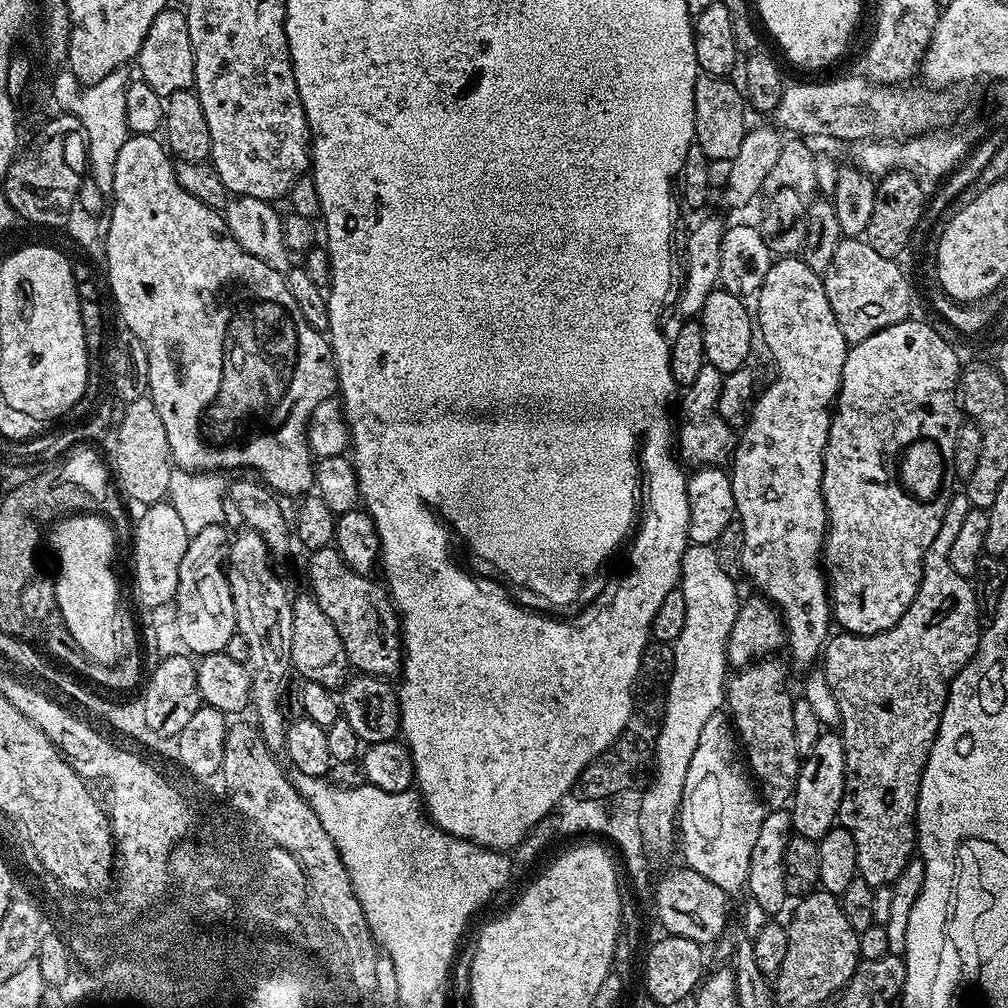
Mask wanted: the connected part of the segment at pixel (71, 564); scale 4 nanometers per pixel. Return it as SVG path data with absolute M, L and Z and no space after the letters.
M69 514L56 520L54 526L55 550L60 552L63 571L60 572L60 604L64 607L69 627L79 640L77 647L81 653L91 652L98 660L114 660L114 643L112 641L112 603L119 590L116 572L112 569L112 555L116 552L116 536L111 523L99 514Z

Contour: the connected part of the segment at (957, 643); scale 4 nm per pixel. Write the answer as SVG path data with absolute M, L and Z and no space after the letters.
M963 490L957 491L950 498L950 502L946 506L946 514L942 518L942 526L938 530L930 550L924 556L924 569L922 570L918 594L914 594L914 602L910 602L906 614L902 614L902 618L893 628L887 628L885 632L879 632L873 636L856 636L853 632L841 631L839 633L840 636L833 635L822 649L822 661L824 660L822 671L826 674L826 682L830 682L830 690L834 690L834 698L838 702L838 710L840 711L839 727L841 729L844 728L844 732L842 731L845 767L844 797L840 803L838 820L846 830L850 830L850 834L856 843L856 849L858 850L856 867L859 879L866 881L871 888L876 889L884 885L893 884L898 878L898 874L902 874L902 870L908 865L908 861L913 859L914 853L917 851L916 803L920 793L920 779L924 773L924 767L928 761L932 743L936 740L936 735L938 734L940 719L948 701L948 687L952 684L954 677L970 663L972 656L976 653L976 648L980 645L980 637L982 635L980 615L982 615L982 609L979 606L976 592L973 588L973 581L967 576L958 574L958 570L954 570L954 566L950 566L950 550L954 546L954 537L958 535L958 530L962 527L962 521L965 520L969 507L968 495Z

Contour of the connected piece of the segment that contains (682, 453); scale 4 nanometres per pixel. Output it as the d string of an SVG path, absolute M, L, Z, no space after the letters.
M706 362L702 366L702 371L694 378L694 382L690 382L690 386L683 389L684 401L680 404L680 424L678 420L674 436L678 441L679 459L684 462L689 460L692 466L723 465L733 451L733 425L726 423L718 414L718 394L722 390L724 378L725 373Z

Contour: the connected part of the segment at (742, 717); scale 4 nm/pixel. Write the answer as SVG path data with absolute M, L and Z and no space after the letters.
M764 658L748 665L747 668L739 669L726 686L728 714L741 742L747 765L757 780L759 793L765 805L772 810L783 809L791 801L796 791L797 774L800 773L802 763L794 739L793 699L788 690L788 672L776 658Z

